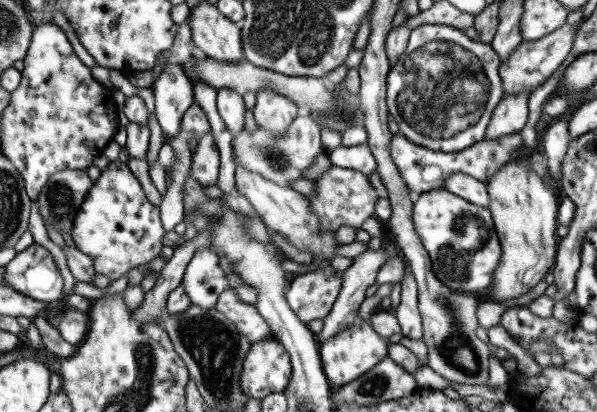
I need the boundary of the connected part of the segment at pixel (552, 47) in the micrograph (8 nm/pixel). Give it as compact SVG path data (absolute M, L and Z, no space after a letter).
M564 23L559 29L551 31L541 39L536 41L523 40L498 67L503 95L510 96L522 93L529 95L538 85L542 85L570 52L575 31L576 28L566 26Z

